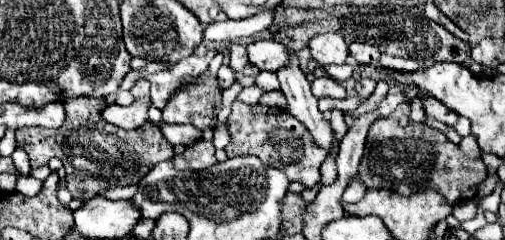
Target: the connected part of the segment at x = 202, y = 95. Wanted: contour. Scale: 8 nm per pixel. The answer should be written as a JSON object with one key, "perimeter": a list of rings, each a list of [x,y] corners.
{"perimeter":[[[205,72],[195,84],[181,88],[163,108],[167,124],[191,124],[199,130],[213,128],[221,110],[221,90],[217,76]]]}

